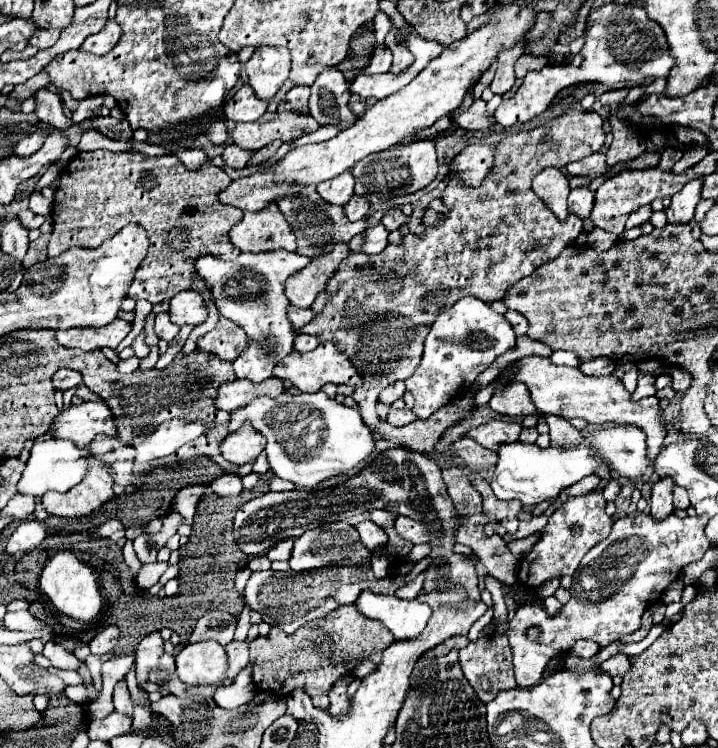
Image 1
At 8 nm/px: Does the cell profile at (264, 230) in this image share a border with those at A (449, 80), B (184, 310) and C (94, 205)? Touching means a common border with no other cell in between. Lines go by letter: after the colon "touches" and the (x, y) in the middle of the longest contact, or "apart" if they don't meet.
A: touches (261, 209)
B: apart
C: touches (231, 229)

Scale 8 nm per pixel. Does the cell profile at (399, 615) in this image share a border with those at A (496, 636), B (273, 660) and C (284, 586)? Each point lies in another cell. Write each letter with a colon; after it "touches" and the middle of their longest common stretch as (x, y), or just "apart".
A: apart
B: touches (375, 619)
C: touches (373, 592)

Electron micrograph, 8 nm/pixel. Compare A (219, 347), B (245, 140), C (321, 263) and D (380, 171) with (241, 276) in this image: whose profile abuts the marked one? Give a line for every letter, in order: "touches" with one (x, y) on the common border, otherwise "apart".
A: touches (242, 329)
B: apart
C: touches (292, 276)
D: apart

